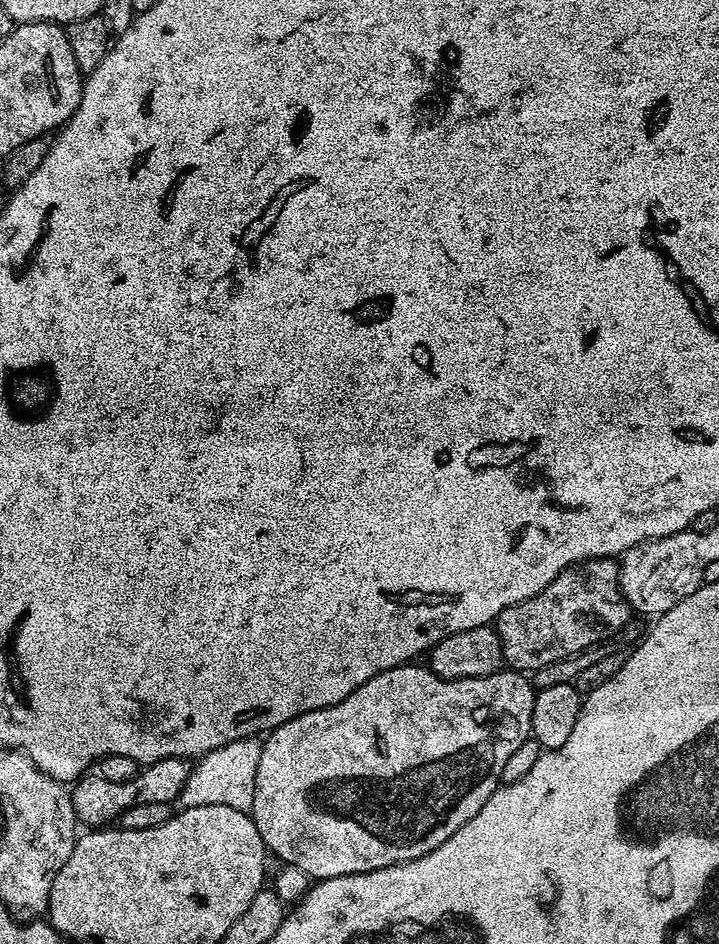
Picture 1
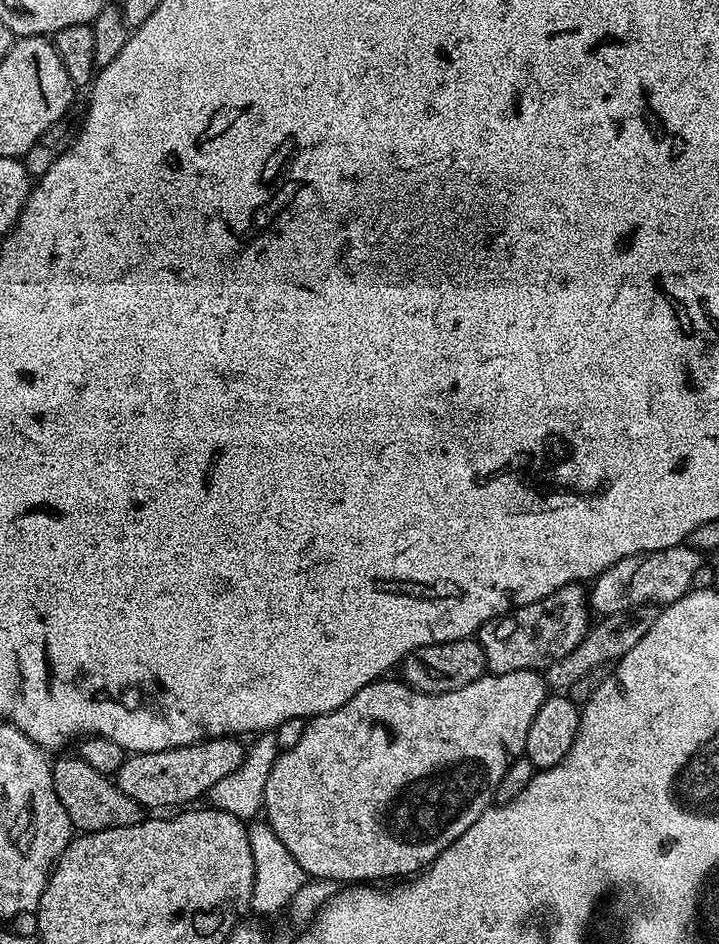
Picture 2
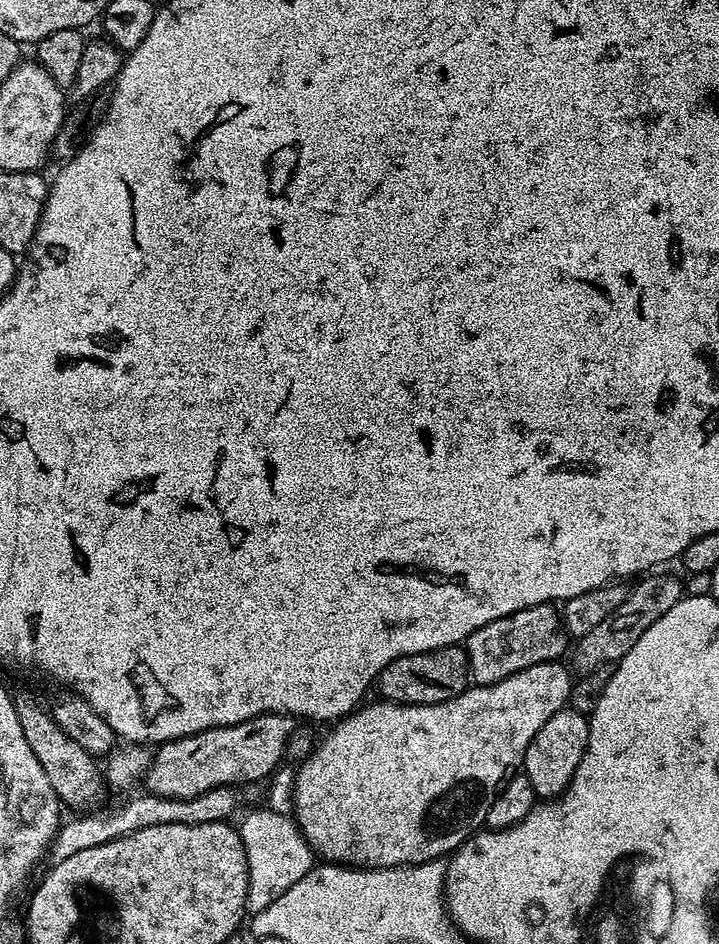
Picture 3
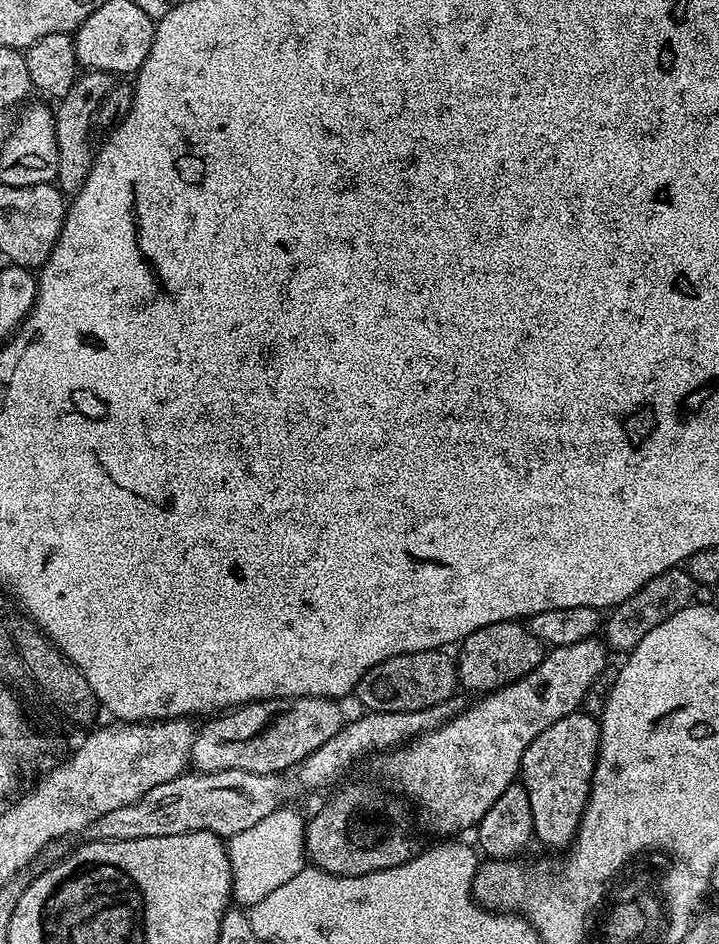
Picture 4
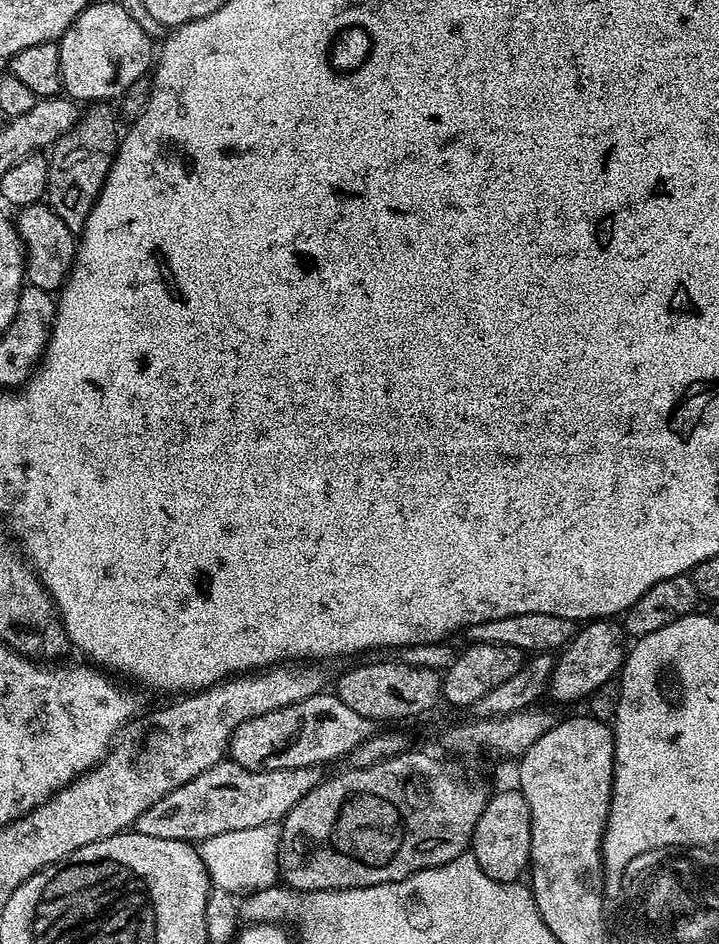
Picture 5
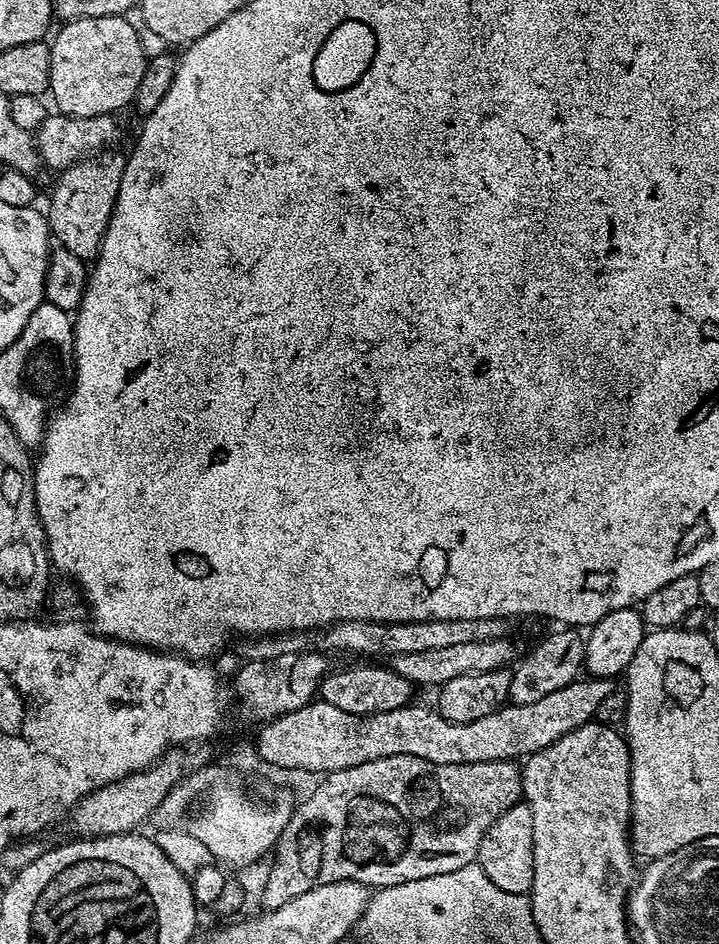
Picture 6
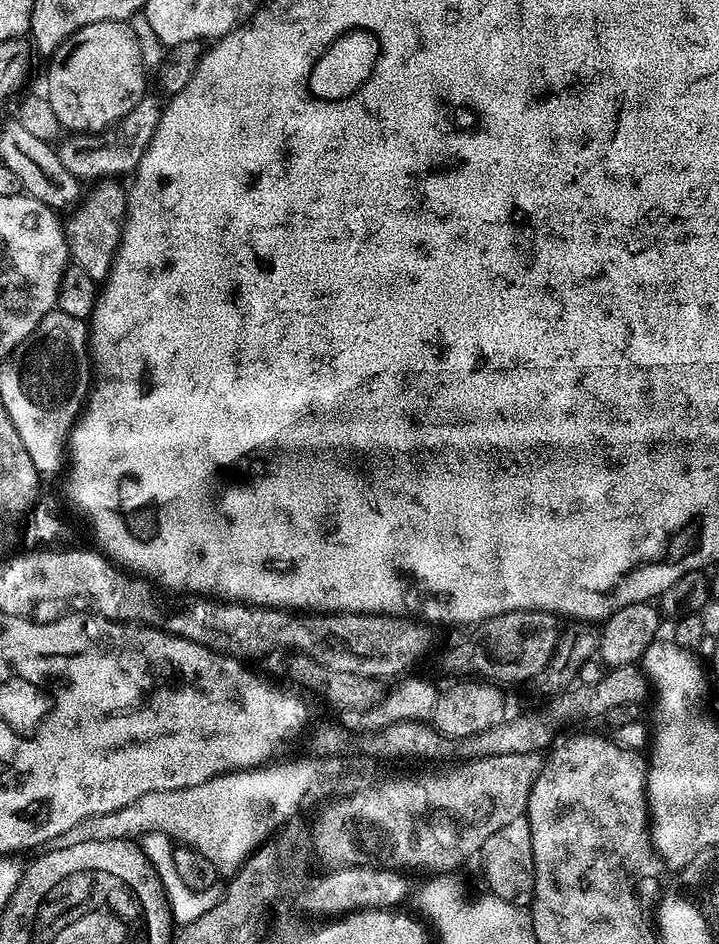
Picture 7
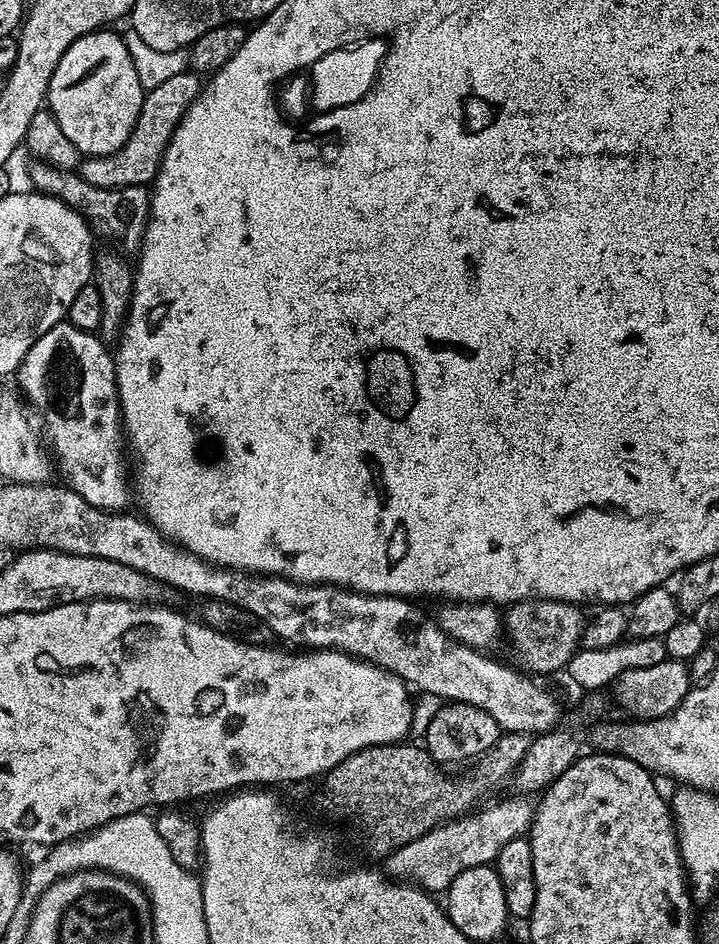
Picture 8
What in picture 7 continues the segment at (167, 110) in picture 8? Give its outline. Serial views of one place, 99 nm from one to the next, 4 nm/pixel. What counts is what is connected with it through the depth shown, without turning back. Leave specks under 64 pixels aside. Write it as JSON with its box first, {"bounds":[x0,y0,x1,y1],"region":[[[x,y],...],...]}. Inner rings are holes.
{"bounds":[58,94,162,182],"region":[[[145,94],[140,104],[130,110],[118,123],[99,134],[72,134],[61,139],[58,151],[62,158],[62,166],[70,170],[70,174],[80,177],[81,181],[103,182],[109,178],[121,178],[135,173],[142,154],[146,154],[146,146],[150,146],[150,138],[154,138],[154,130],[160,121],[162,100]]]}

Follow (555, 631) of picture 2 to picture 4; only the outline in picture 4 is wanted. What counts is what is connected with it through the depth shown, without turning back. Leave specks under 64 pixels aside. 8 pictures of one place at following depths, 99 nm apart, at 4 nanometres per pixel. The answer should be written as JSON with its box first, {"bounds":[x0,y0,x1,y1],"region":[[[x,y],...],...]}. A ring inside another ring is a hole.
{"bounds":[455,620,545,694],"region":[[[507,620],[492,624],[482,630],[474,630],[459,645],[460,656],[455,657],[456,674],[461,689],[469,688],[475,694],[491,694],[498,688],[512,684],[518,678],[530,674],[534,666],[544,661],[545,645],[528,629],[527,623]]]}

